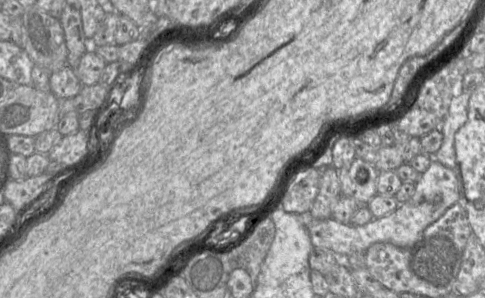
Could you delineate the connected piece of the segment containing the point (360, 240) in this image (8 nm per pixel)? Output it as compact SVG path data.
M433 157L428 169L416 182L410 199L383 217L373 218L360 226L341 223L332 218L314 219L309 214L302 217L314 247L330 250L339 257L347 257L355 252L366 252L377 242L387 242L398 247L414 246L422 238L424 230L459 200L460 182L456 170L444 166Z

